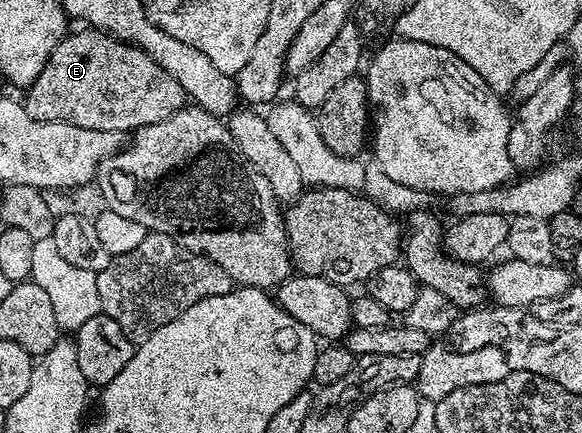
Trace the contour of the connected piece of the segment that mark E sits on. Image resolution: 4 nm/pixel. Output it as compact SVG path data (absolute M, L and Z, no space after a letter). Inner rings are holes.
M86 27L85 32L70 31L55 46L55 50L51 50L51 58L47 58L47 66L43 66L43 70L39 70L39 78L35 78L35 82L29 85L23 96L23 103L27 114L36 120L46 120L47 122L63 122L71 126L83 126L87 130L107 130L108 132L120 132L122 134L132 134L137 129L154 124L155 122L163 122L167 118L171 118L171 114L175 114L181 108L186 107L187 97L183 86L179 84L171 76L167 74L167 70L163 70L163 66L159 66L159 62L155 62L155 58L151 58L135 44L129 44L125 40L117 40L114 36L110 36L108 32L100 31L96 28Z

